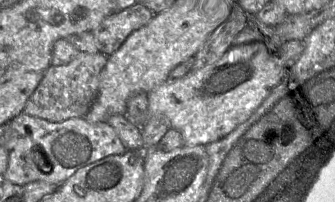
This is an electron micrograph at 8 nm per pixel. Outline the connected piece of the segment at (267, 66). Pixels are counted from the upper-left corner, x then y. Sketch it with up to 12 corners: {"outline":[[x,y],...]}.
{"outline":[[278,50],[227,53],[148,93],[184,145],[246,121],[282,83]]}

